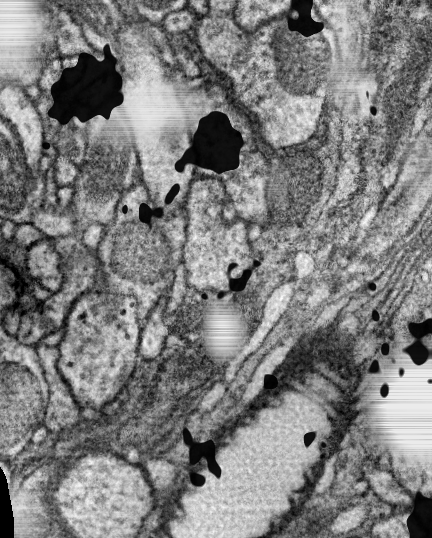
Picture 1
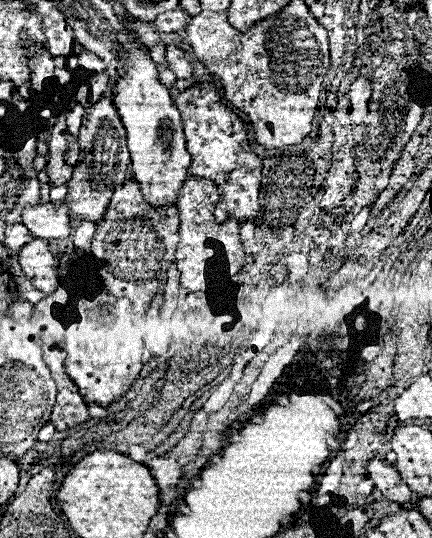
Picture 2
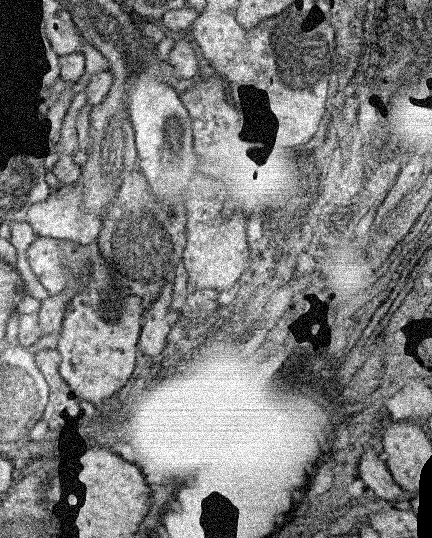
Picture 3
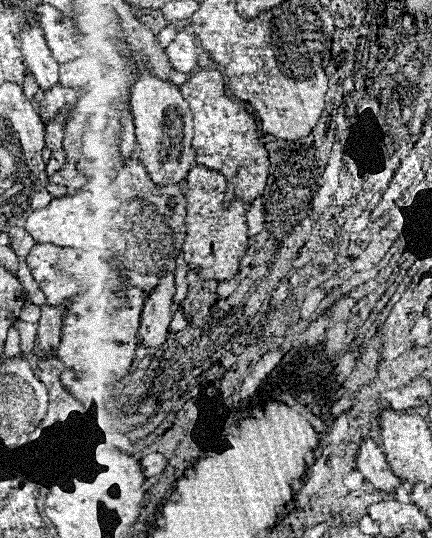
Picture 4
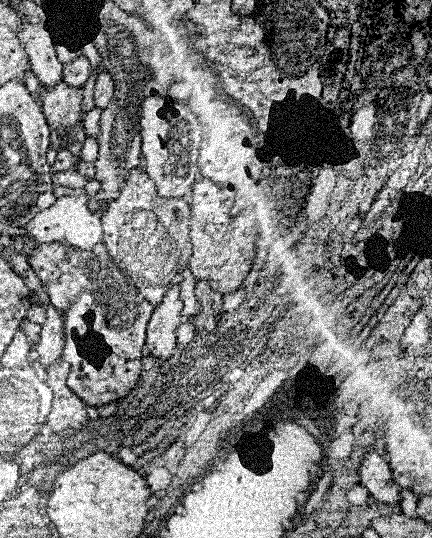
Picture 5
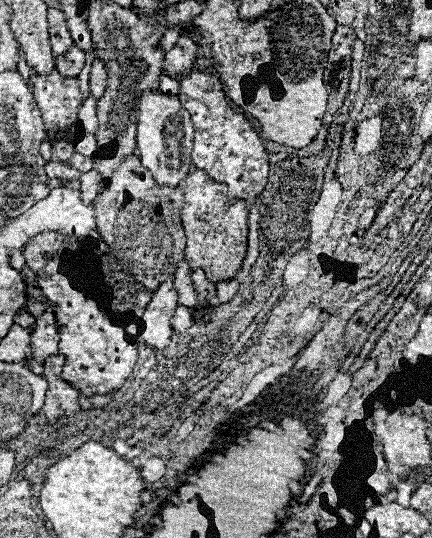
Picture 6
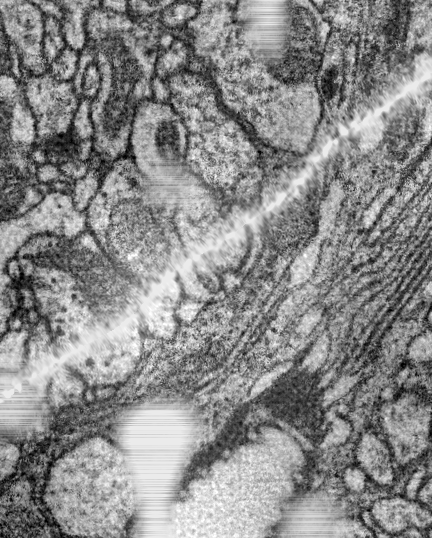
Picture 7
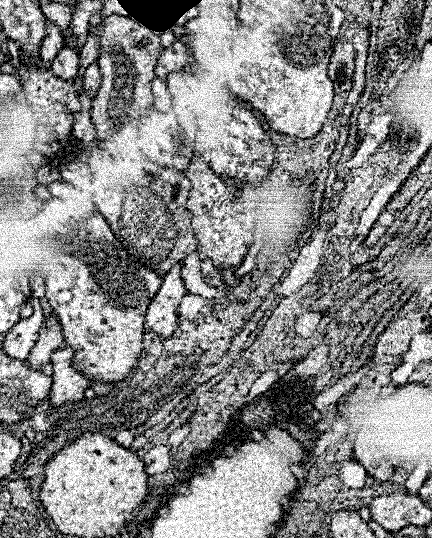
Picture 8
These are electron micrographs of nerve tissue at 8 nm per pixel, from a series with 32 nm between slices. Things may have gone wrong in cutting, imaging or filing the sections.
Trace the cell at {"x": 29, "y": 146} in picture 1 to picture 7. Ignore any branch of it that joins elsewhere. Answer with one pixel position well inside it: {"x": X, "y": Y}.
{"x": 7, "y": 188}

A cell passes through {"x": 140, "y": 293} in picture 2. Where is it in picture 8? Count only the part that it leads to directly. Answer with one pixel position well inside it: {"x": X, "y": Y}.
{"x": 144, "y": 204}

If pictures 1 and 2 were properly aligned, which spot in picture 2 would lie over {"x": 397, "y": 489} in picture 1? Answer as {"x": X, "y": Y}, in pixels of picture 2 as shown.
{"x": 404, "y": 488}

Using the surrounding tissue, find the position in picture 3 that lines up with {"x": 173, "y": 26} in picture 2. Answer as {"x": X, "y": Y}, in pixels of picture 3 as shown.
{"x": 180, "y": 25}

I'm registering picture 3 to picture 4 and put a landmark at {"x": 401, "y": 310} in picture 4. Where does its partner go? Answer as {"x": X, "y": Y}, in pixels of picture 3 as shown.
{"x": 401, "y": 317}

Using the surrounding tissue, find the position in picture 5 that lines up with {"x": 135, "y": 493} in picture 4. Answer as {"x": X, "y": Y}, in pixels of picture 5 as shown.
{"x": 141, "y": 508}

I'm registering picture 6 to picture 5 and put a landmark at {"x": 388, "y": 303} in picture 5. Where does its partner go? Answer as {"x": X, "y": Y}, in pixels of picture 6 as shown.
{"x": 393, "y": 311}

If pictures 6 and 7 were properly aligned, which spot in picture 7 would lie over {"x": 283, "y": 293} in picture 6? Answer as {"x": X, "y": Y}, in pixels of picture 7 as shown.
{"x": 289, "y": 288}

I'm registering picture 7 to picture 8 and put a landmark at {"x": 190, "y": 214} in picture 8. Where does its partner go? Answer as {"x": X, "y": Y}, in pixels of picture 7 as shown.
{"x": 178, "y": 226}

